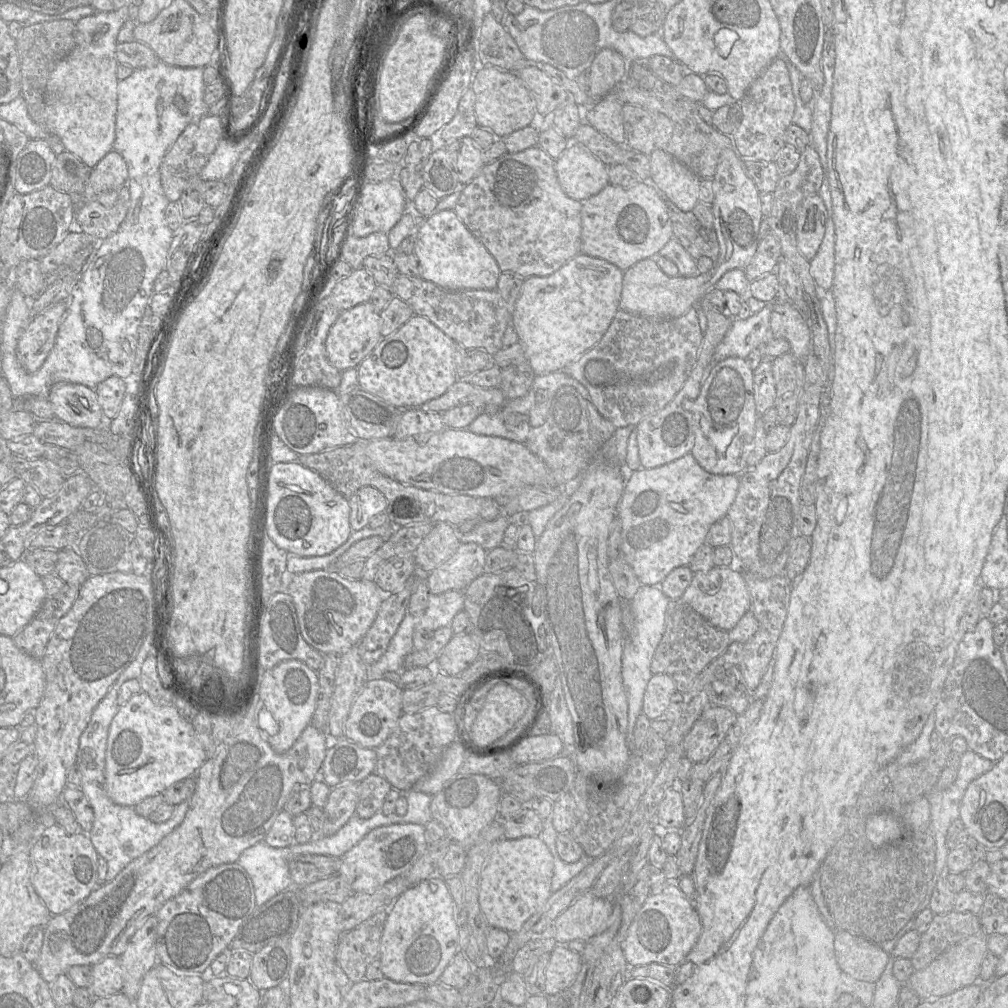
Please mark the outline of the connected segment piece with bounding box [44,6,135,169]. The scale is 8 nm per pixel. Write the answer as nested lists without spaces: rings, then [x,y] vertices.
[[[131,6],[112,12],[95,12],[76,23],[75,46],[72,52],[62,59],[49,76],[44,94],[45,126],[62,142],[66,151],[75,154],[90,169],[111,150],[115,141],[117,114],[117,36],[126,21],[133,18]]]

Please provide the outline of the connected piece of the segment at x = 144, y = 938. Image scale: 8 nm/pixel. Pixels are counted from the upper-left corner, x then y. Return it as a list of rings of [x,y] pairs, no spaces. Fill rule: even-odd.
[[[156,915],[147,917],[119,957],[124,969],[121,992],[131,999],[137,997],[145,974],[158,963],[155,947],[157,926]]]

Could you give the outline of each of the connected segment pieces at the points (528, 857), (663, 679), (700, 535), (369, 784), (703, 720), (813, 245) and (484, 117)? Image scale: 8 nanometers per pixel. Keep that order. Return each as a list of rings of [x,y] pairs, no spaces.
[[[539,837],[501,839],[493,846],[480,874],[478,900],[488,925],[510,934],[520,931],[523,924],[538,912],[552,895],[553,873],[553,856]]]
[[[653,674],[644,693],[642,713],[650,720],[662,718],[676,691],[676,683],[670,675]]]
[[[691,453],[662,466],[641,467],[628,473],[617,507],[622,524],[622,559],[632,567],[642,585],[659,586],[673,569],[689,565],[696,550],[705,543],[710,526],[727,516],[736,498],[739,481],[739,475],[715,475],[705,471]]]
[[[376,773],[368,775],[359,783],[359,798],[355,814],[361,818],[370,818],[380,811],[386,795],[392,789],[390,783]]]
[[[707,707],[682,740],[685,756],[693,763],[708,758],[725,738],[736,717],[727,707]]]
[[[819,194],[807,197],[800,208],[797,223],[797,247],[801,254],[811,260],[824,238],[827,210]]]
[[[499,66],[483,67],[470,86],[475,94],[475,114],[479,127],[490,130],[496,138],[504,138],[531,124],[536,113],[535,100],[516,72]]]

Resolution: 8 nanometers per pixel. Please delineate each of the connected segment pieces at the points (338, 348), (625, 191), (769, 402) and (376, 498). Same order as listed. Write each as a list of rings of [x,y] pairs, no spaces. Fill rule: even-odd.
[[[371,301],[341,312],[326,340],[328,360],[340,372],[357,367],[381,341],[381,312]]]
[[[651,179],[628,187],[608,184],[598,194],[584,200],[581,253],[606,260],[622,271],[657,254],[673,237],[673,228],[667,206],[655,188],[658,187]]]
[[[763,358],[753,371],[754,400],[757,416],[762,416],[769,408],[774,407],[776,400],[776,383],[772,371],[772,359]]]
[[[364,486],[349,498],[351,508],[350,525],[353,531],[368,526],[376,515],[386,512],[388,503],[385,496],[375,487]]]

